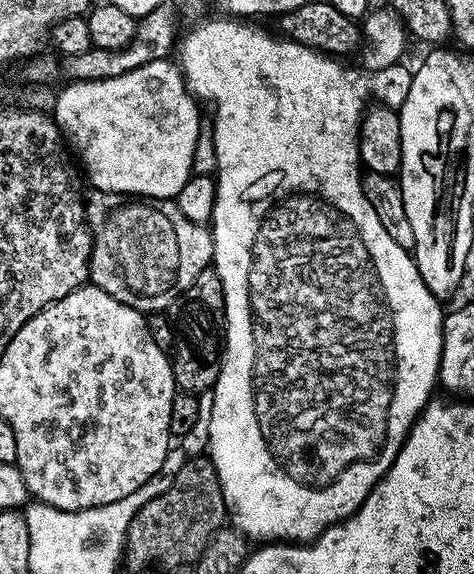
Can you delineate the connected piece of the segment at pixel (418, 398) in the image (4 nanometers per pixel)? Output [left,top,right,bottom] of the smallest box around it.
[52,17,444,545]

